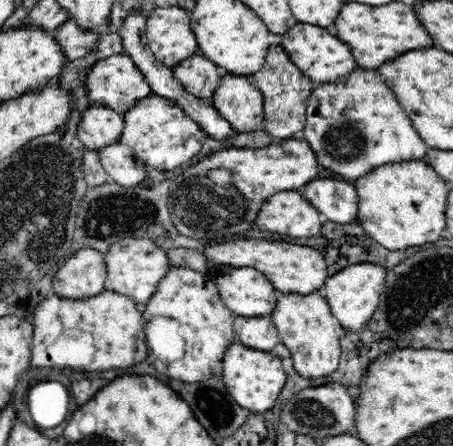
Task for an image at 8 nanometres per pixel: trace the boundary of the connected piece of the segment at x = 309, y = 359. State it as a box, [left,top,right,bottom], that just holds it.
[270,291,342,379]

